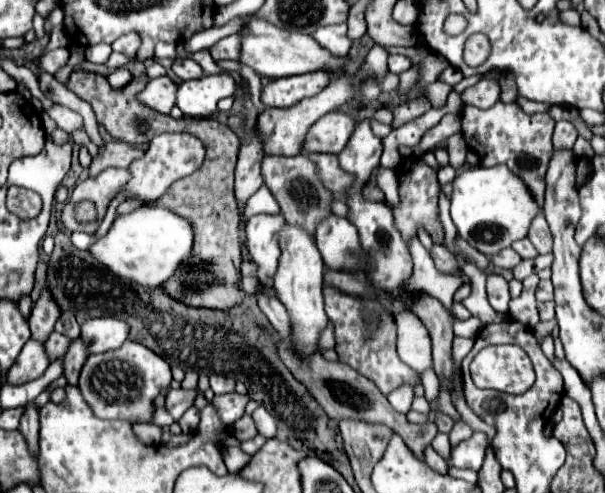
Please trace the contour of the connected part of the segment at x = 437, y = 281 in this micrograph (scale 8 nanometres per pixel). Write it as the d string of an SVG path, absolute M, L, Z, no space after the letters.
M415 240L411 244L411 256L413 256L413 275L406 280L403 289L406 293L414 290L423 290L433 294L435 298L441 298L441 302L451 308L453 304L453 294L457 292L457 288L461 286L461 278L459 276L451 276L451 274L443 274L435 268L429 252L421 246L419 240Z

